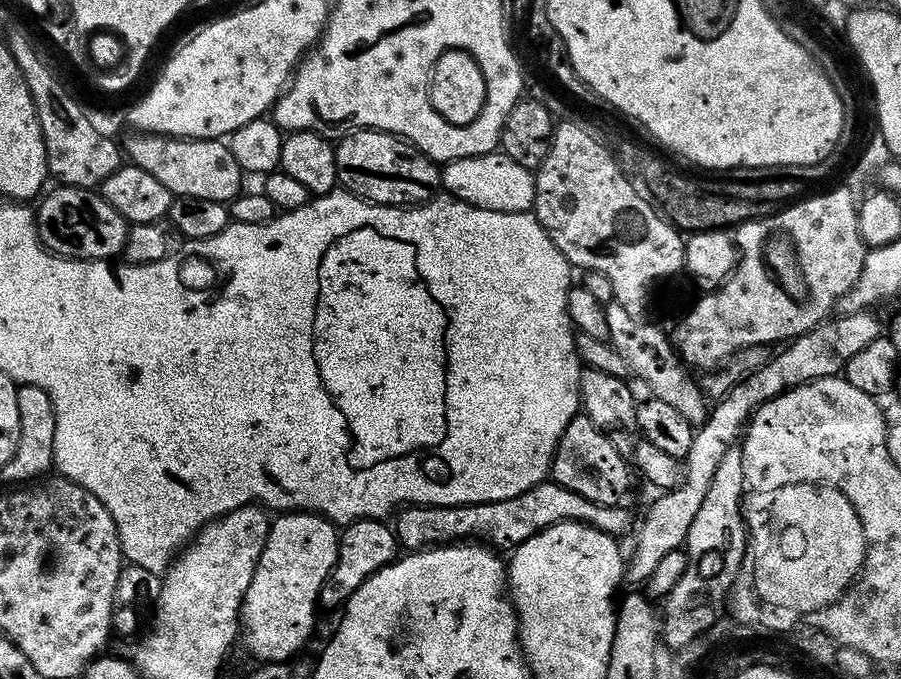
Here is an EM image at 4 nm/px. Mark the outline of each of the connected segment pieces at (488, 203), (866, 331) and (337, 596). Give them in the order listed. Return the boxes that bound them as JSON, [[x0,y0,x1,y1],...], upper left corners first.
[[441,152,536,213],[626,313,882,581],[319,518,398,609]]

